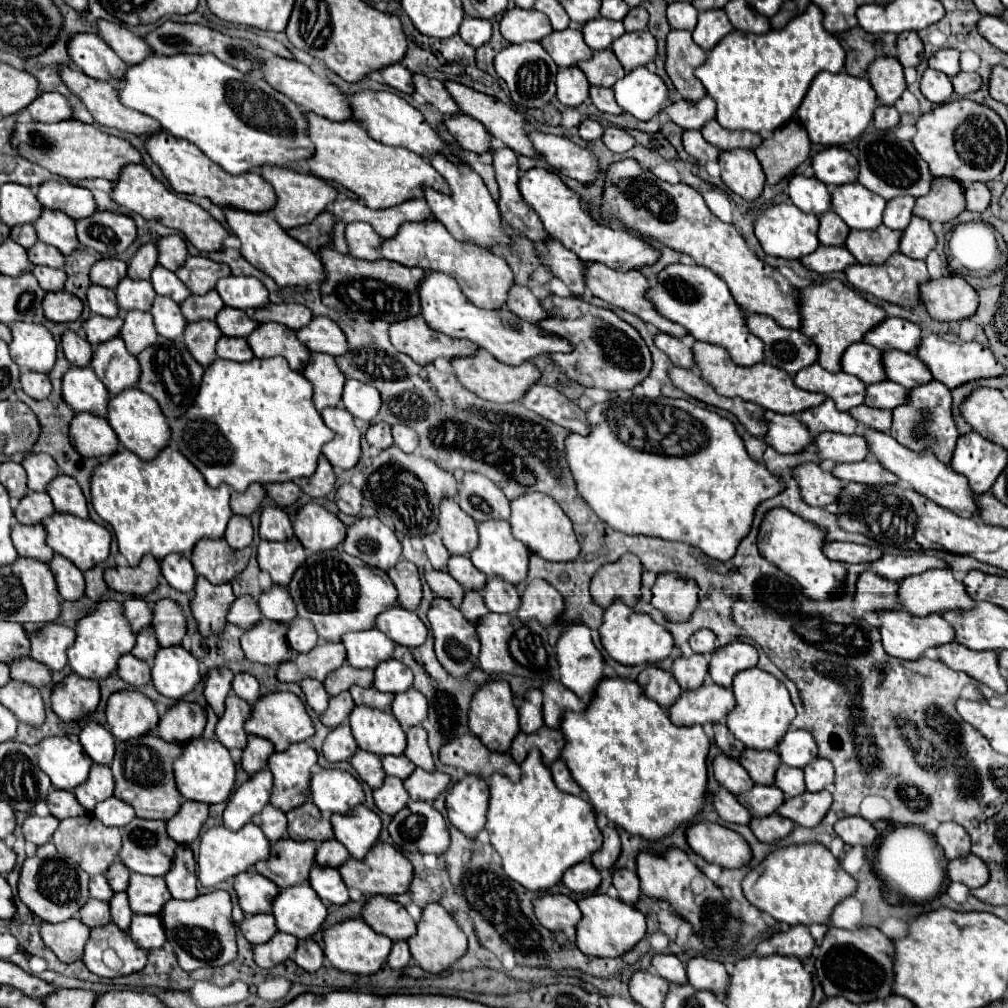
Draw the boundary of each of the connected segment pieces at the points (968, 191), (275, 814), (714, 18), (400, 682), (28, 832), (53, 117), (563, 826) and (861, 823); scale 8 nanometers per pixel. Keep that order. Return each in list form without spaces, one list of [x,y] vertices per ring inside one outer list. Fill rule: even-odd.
[[[971,182],[965,188],[965,200],[967,200],[967,210],[971,212],[983,212],[989,208],[991,202],[991,192],[983,182]]]
[[[267,804],[267,808],[263,812],[257,812],[253,816],[253,824],[257,824],[265,832],[265,836],[267,836],[267,840],[271,844],[285,838],[285,834],[287,834],[287,818],[285,818],[285,814],[279,812],[271,804]]]
[[[725,10],[699,12],[699,22],[693,30],[693,40],[701,48],[705,48],[705,52],[709,52],[731,30],[733,30],[733,26],[731,26]]]
[[[391,658],[375,668],[375,686],[379,692],[405,692],[413,684],[413,672],[399,660]]]
[[[31,814],[31,816],[25,818],[21,830],[23,830],[23,836],[25,836],[27,842],[33,842],[35,846],[43,846],[51,840],[57,826],[59,826],[59,820],[55,816],[41,818],[41,816]]]
[[[43,92],[33,104],[27,106],[27,110],[37,122],[59,122],[73,118],[69,100],[57,92]]]
[[[531,750],[527,760],[523,760],[519,782],[511,782],[503,774],[493,774],[487,784],[491,806],[487,810],[485,828],[491,846],[499,852],[507,876],[527,890],[549,890],[561,880],[567,868],[587,860],[599,850],[603,836],[597,828],[591,804],[555,786],[549,768],[541,762],[539,750]]]
[[[845,816],[837,820],[835,832],[849,846],[873,846],[877,840],[877,830],[861,816]]]

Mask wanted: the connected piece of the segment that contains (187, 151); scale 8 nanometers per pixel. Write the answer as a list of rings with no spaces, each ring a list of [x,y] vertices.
[[[159,132],[147,140],[147,152],[151,154],[153,162],[159,164],[159,168],[163,170],[165,178],[169,180],[175,192],[183,192],[191,196],[205,196],[219,208],[233,206],[235,210],[245,210],[253,214],[271,212],[275,206],[275,200],[277,200],[275,190],[271,188],[269,182],[261,178],[261,174],[247,172],[241,176],[231,176],[223,172],[219,164],[215,164],[213,160],[207,160],[207,156],[203,156],[203,152],[199,152],[199,148],[195,148],[187,140],[171,138],[167,132]]]

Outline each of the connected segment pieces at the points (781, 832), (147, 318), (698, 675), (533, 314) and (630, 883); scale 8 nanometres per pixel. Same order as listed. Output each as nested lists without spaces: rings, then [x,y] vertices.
[[[771,814],[771,816],[765,816],[765,818],[751,818],[751,822],[747,826],[751,828],[751,832],[761,842],[781,840],[793,830],[793,822],[779,816],[779,814]]]
[[[131,310],[125,316],[125,324],[119,332],[119,336],[123,338],[127,350],[137,356],[143,348],[147,348],[149,344],[155,344],[157,340],[157,332],[153,326],[153,318],[149,312],[141,312],[141,310]]]
[[[693,654],[689,658],[679,656],[673,662],[671,674],[679,682],[681,690],[695,690],[705,682],[709,674],[709,660],[705,654]]]
[[[513,286],[511,288],[509,300],[507,300],[507,308],[511,312],[515,312],[515,316],[519,316],[521,320],[527,320],[531,324],[539,324],[541,320],[551,318],[551,314],[543,310],[541,302],[525,286]]]
[[[621,868],[613,872],[613,886],[619,892],[619,898],[627,904],[635,904],[639,900],[641,894],[641,886],[639,886],[639,876],[633,870]]]

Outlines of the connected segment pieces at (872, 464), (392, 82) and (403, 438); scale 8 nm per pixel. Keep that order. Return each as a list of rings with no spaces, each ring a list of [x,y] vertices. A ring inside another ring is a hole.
[[[875,458],[855,462],[855,464],[837,464],[833,474],[843,482],[859,482],[859,484],[871,484],[871,486],[883,486],[883,484],[897,484],[899,482],[899,478],[895,478],[881,464],[877,464]]]
[[[391,64],[391,66],[383,68],[381,76],[389,86],[393,86],[395,90],[399,90],[403,94],[413,94],[415,92],[411,72],[407,72],[407,68],[403,68],[401,64]]]
[[[405,424],[393,426],[393,440],[403,452],[415,452],[419,446],[419,436]]]

